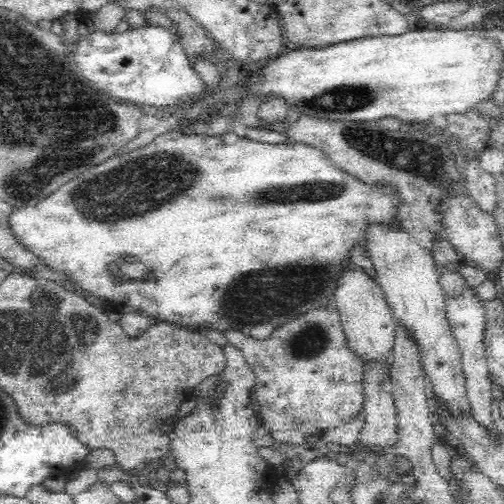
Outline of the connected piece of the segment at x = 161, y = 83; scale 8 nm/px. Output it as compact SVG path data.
M147 25L125 33L103 33L102 31L91 31L75 43L72 49L74 70L84 76L84 83L93 88L98 88L106 92L108 96L120 98L120 100L130 100L130 102L140 102L140 104L150 104L157 111L167 105L180 103L190 96L199 96L205 88L205 83L198 74L190 67L188 57L184 54L182 47L178 45L176 39L162 27Z

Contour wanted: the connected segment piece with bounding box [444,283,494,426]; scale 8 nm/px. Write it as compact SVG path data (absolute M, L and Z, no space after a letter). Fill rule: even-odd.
M462 284L462 288L456 294L444 293L444 312L450 329L456 338L456 343L461 351L461 364L463 365L463 374L465 377L465 389L467 392L467 400L472 410L474 419L482 423L484 426L492 426L491 418L491 380L487 368L488 350L484 345L486 311L485 300L482 300L476 294L476 287Z

